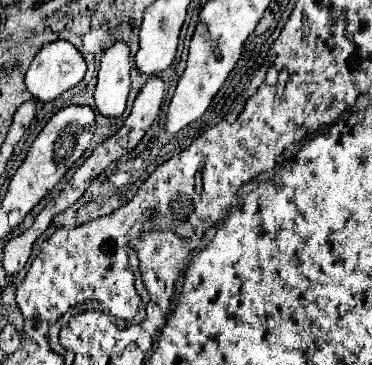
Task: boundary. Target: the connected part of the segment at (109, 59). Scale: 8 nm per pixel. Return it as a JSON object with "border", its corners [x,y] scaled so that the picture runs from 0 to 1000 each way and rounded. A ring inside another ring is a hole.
{"border":[[[312,115],[269,164],[263,230],[253,252],[258,296],[285,323],[317,323],[339,301],[349,252],[349,137],[333,115]]]}

